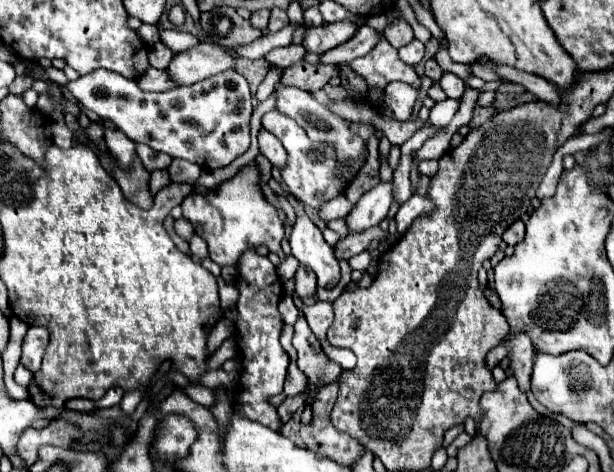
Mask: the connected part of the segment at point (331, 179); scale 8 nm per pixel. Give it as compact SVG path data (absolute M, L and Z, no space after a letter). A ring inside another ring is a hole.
M270 110L262 116L262 126L268 132L272 132L288 152L288 164L280 170L280 174L282 174L282 180L286 182L290 194L296 196L302 204L312 206L316 210L322 204L326 204L328 200L332 200L332 198L346 192L346 188L348 188L346 185L349 185L356 178L367 158L366 153L358 160L350 162L349 167L343 170L343 176L340 176L340 172L337 171L336 152L334 150L311 150L309 138L304 132L304 128L300 128L292 118L280 114L278 110ZM345 178L351 181L345 181Z

